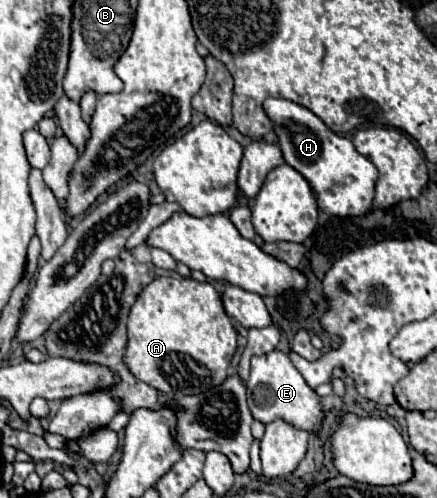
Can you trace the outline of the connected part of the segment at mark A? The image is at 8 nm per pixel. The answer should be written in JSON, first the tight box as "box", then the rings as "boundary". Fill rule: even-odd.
{"box":[123,276,237,398],"boundary":[[[159,276],[141,290],[131,306],[123,362],[141,382],[169,398],[179,398],[219,386],[227,378],[235,348],[237,332],[213,284]]]}

